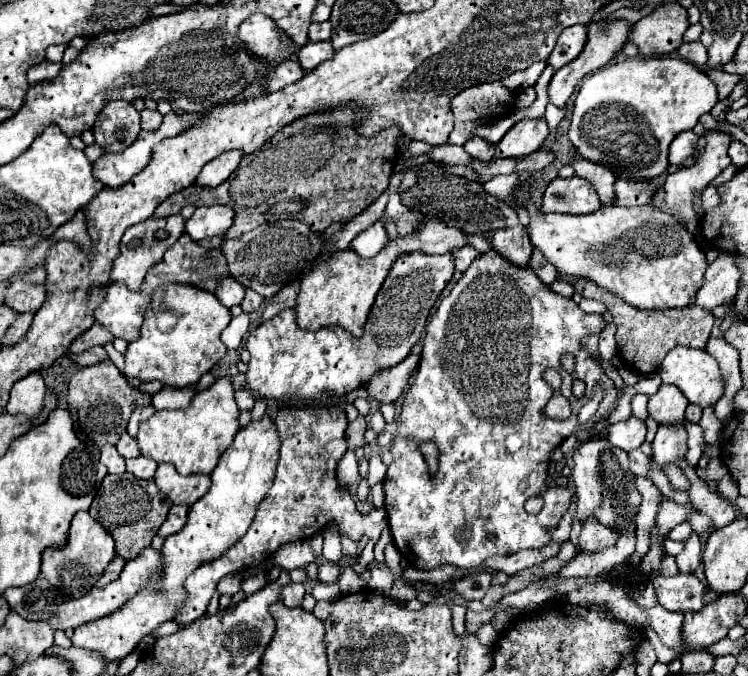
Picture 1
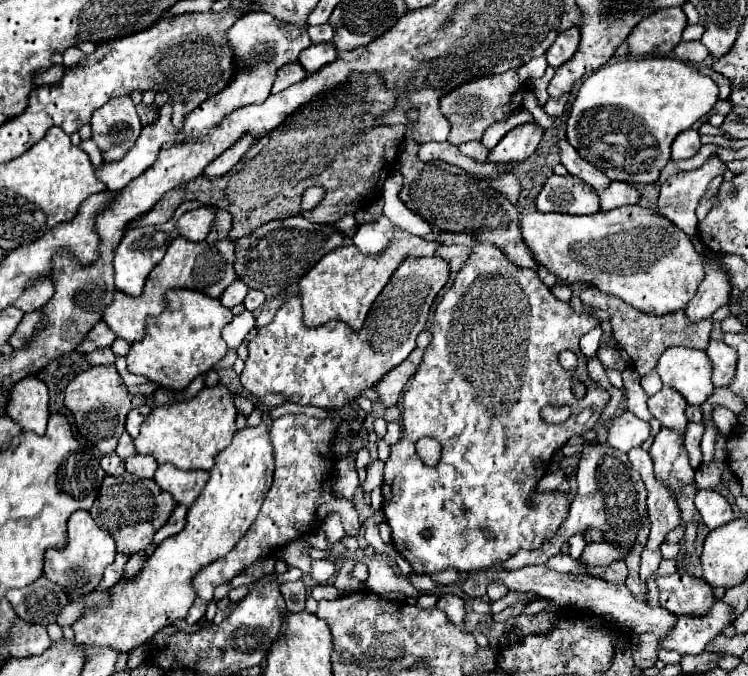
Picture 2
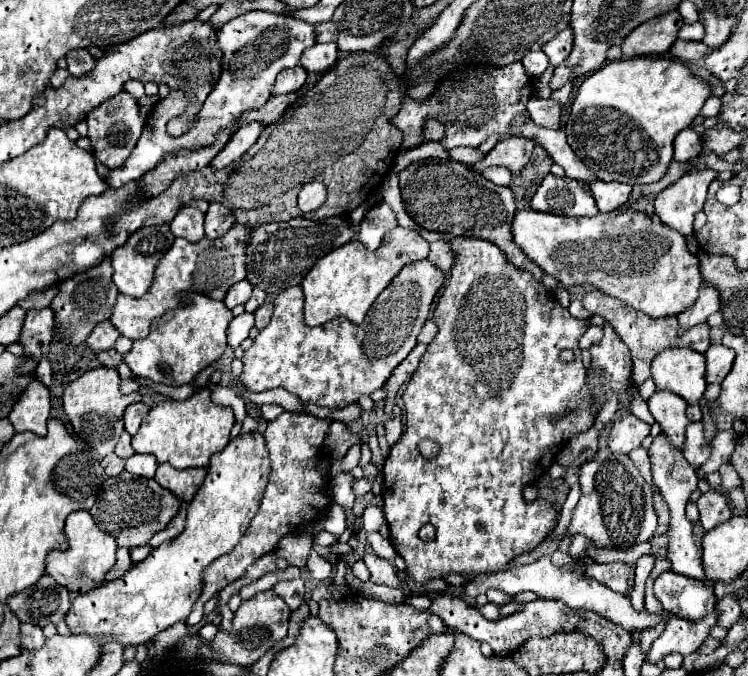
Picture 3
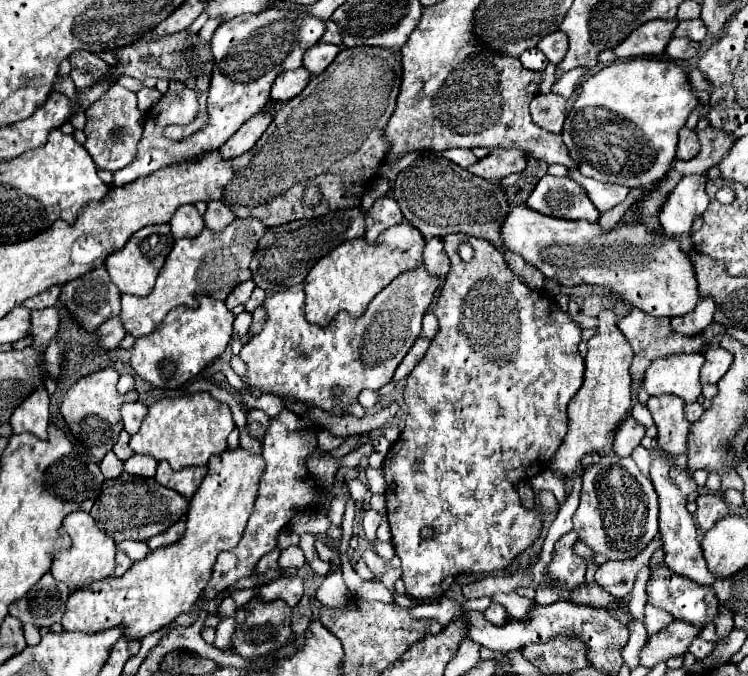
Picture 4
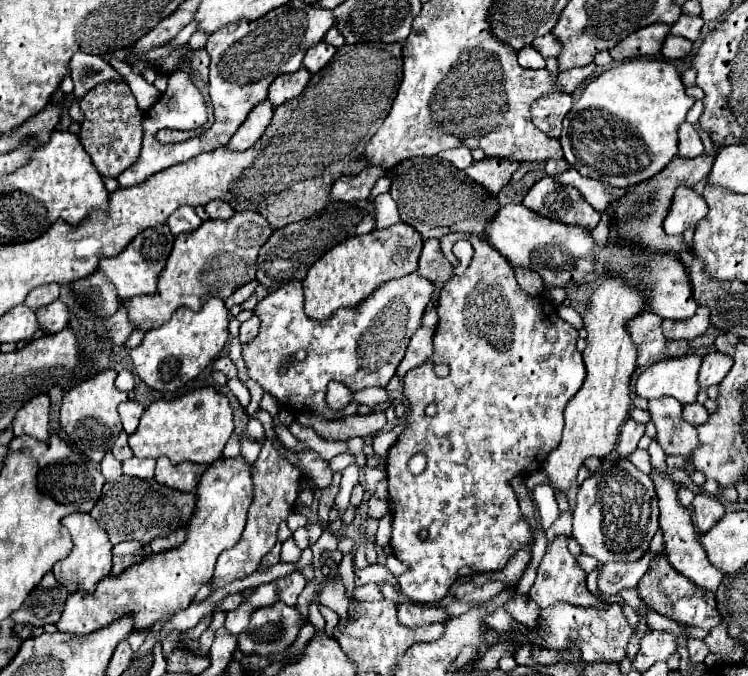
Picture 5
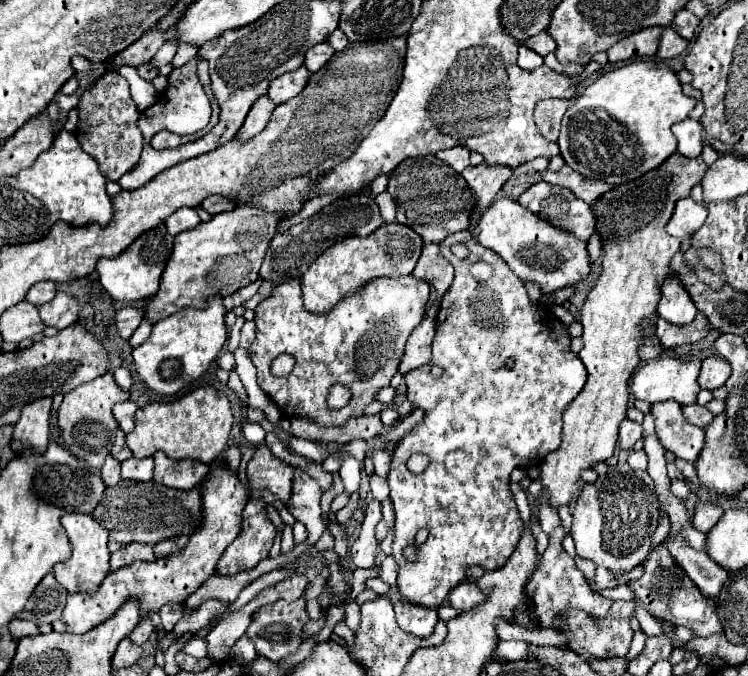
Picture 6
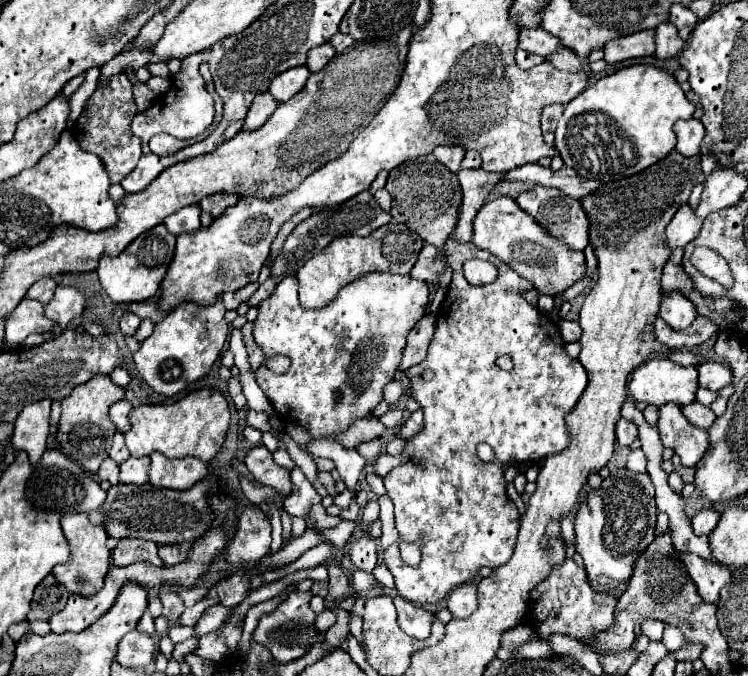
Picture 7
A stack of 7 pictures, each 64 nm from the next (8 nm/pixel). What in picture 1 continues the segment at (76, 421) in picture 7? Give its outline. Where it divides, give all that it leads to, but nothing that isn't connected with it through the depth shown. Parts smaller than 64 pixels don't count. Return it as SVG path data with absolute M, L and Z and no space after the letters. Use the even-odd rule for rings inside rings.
M110 360L82 368L70 378L68 384L68 404L78 412L80 430L100 448L104 448L106 444L116 444L120 434L126 432L126 424L132 410L138 406L148 406L150 402L152 396L142 394L138 392L138 388L128 386L120 370Z

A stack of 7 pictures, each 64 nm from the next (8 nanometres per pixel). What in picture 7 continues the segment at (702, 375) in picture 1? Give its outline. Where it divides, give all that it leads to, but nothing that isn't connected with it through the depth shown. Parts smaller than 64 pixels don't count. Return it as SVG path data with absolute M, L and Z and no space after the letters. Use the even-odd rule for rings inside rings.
M650 358L634 370L628 386L638 402L662 406L668 402L690 404L698 390L698 372L694 366L678 366L668 358Z

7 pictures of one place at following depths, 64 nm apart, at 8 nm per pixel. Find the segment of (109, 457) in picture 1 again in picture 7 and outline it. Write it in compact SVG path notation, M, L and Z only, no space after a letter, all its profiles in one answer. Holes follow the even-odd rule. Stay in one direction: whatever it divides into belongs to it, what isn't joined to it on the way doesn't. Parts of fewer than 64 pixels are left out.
M106 458L102 464L100 464L100 470L98 470L98 478L100 480L108 480L110 484L118 484L118 464L110 458Z

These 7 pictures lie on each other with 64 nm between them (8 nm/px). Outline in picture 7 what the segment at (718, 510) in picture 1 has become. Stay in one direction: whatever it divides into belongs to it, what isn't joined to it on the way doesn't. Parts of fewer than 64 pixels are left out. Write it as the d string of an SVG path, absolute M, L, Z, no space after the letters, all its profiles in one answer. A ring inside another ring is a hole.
M700 510L694 518L692 518L692 530L694 534L710 534L714 530L714 526L718 524L720 514L716 510Z

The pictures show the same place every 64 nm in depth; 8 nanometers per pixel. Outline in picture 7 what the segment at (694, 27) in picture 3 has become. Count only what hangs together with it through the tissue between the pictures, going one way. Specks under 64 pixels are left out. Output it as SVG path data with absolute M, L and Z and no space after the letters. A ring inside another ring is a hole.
M672 4L670 6L670 20L676 24L680 38L688 40L690 32L694 30L694 26L698 22L698 16L690 8L686 8L682 4Z

